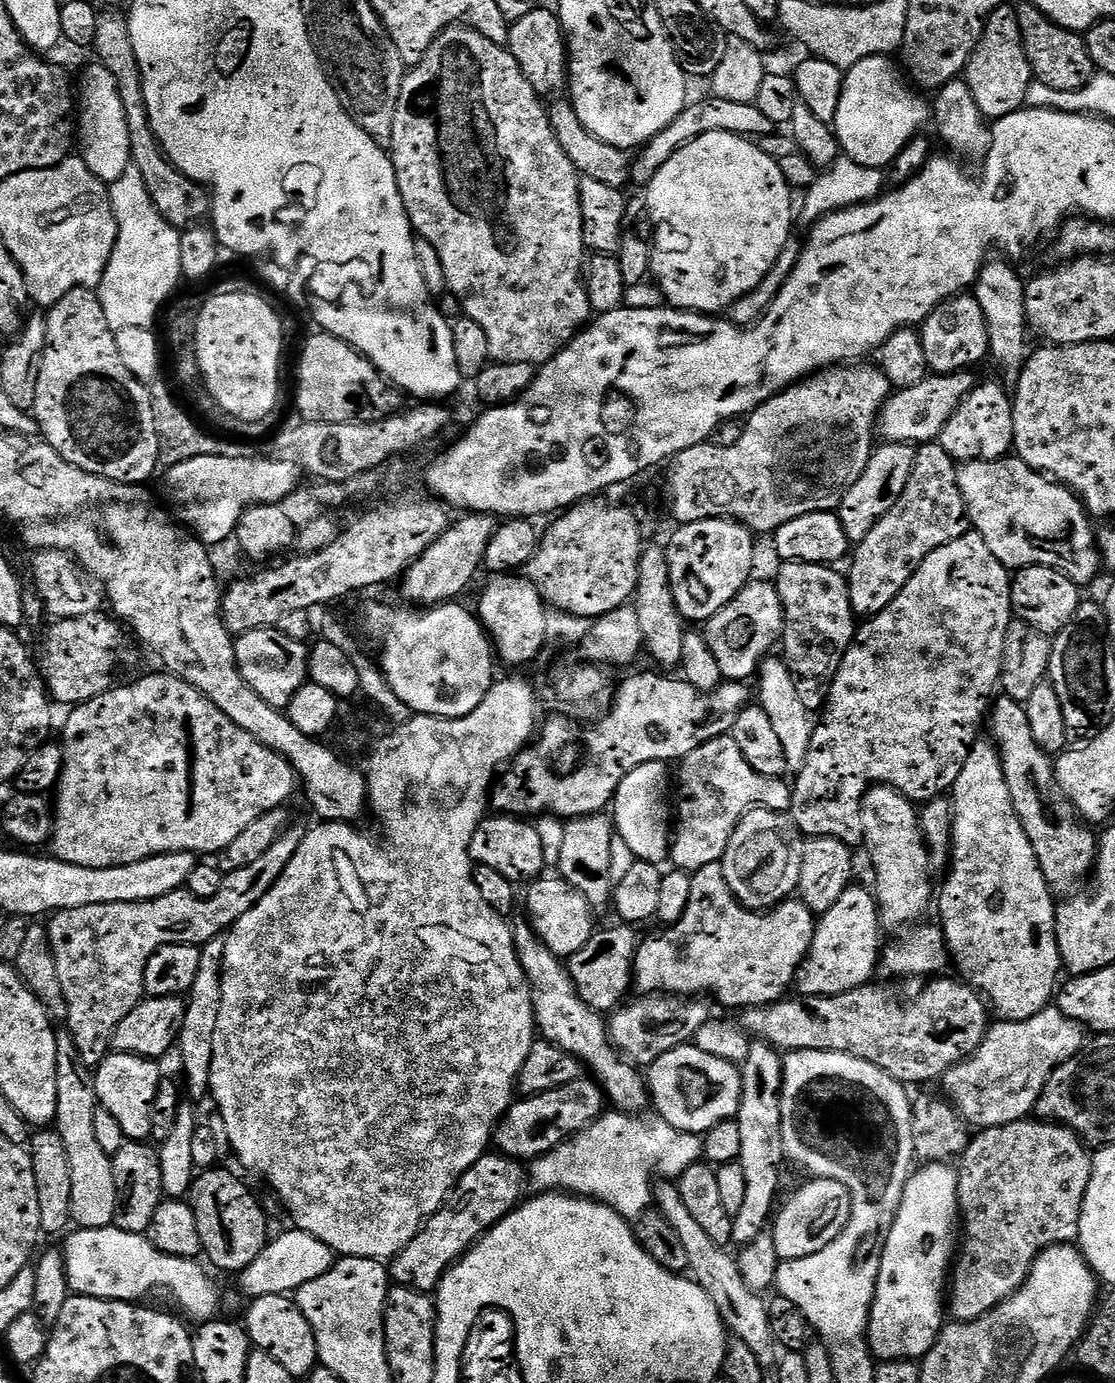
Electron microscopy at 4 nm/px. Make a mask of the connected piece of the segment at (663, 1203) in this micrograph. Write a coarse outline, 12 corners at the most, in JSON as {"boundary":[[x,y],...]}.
{"boundary":[[675,1183],[652,1189],[655,1211],[686,1250],[691,1279],[735,1339],[771,1365],[765,1297],[733,1253],[711,1241]]}

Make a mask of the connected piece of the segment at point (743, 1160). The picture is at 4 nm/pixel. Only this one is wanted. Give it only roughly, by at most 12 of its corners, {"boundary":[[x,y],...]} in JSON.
{"boundary":[[752,1042],[739,1069],[746,1199],[732,1244],[770,1224],[786,1164],[784,1061]]}

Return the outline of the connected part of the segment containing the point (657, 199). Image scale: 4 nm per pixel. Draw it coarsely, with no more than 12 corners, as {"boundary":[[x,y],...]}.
{"boundary":[[759,143],[682,146],[647,185],[650,276],[673,308],[731,309],[793,239]]}

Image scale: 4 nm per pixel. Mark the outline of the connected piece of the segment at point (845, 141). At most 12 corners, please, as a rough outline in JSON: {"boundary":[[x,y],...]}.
{"boundary":[[888,56],[844,72],[843,155],[887,169],[929,101]]}

